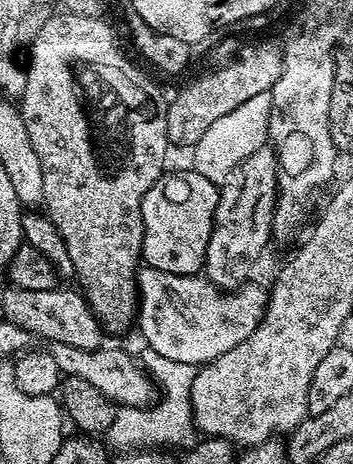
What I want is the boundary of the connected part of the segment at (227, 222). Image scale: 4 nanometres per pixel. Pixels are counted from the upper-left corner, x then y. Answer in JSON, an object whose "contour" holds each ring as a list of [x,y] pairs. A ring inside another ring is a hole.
{"contour":[[[266,145],[251,153],[236,172],[220,184],[217,208],[211,229],[211,241],[207,241],[203,275],[224,292],[234,292],[250,278],[253,266],[261,259],[265,246],[273,239],[273,214],[277,204],[277,154]]]}

